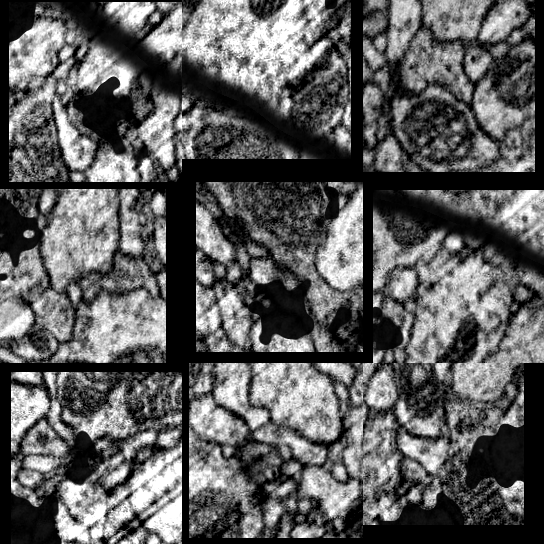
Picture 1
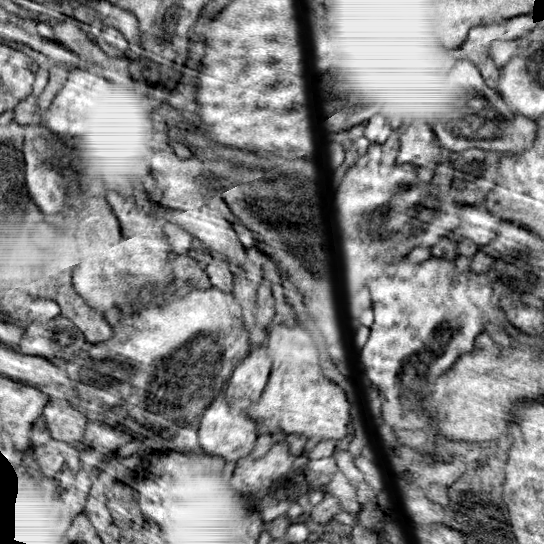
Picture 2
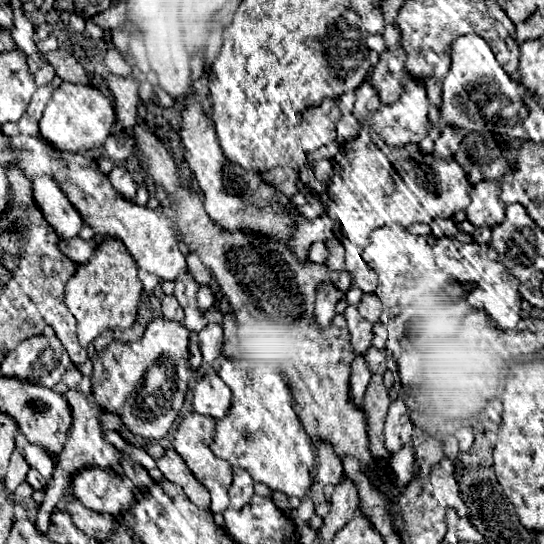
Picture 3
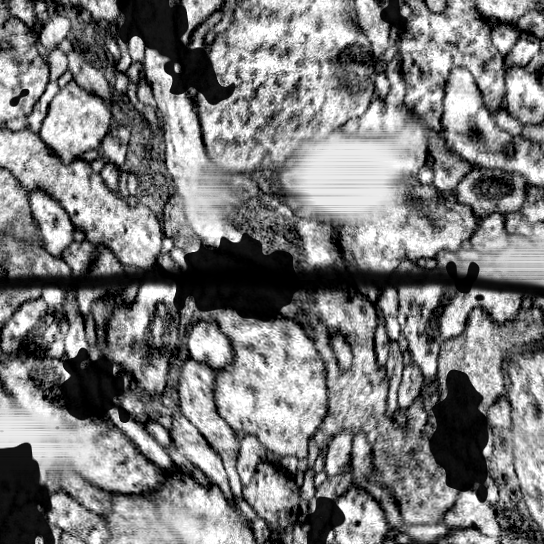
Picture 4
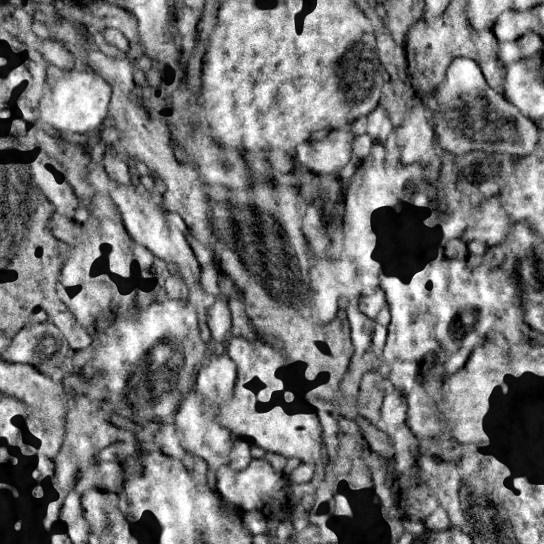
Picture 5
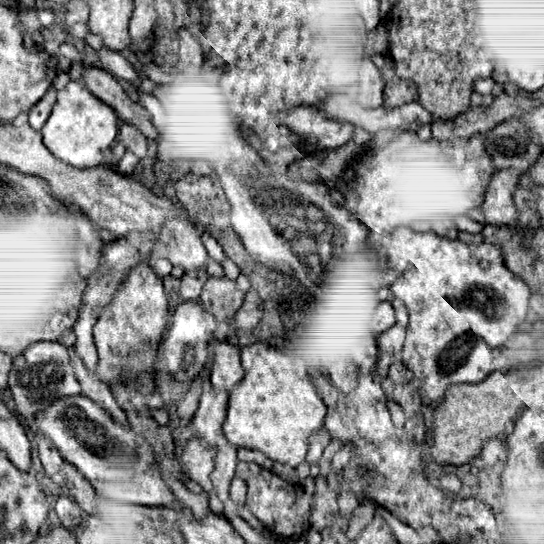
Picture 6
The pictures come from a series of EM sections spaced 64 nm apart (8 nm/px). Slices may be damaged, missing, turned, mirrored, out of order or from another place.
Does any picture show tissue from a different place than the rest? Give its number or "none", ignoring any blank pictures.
none

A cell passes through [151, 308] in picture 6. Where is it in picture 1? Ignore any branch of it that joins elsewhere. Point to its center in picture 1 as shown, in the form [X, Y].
[83, 232]

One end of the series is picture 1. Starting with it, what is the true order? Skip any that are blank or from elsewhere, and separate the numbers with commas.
1, 2, 5, 3, 4, 6

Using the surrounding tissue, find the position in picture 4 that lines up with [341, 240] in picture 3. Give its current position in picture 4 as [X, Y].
[339, 256]

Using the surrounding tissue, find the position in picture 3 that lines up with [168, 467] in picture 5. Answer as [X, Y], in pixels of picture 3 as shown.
[170, 493]

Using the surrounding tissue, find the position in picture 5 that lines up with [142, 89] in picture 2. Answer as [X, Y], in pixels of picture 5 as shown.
[144, 89]

